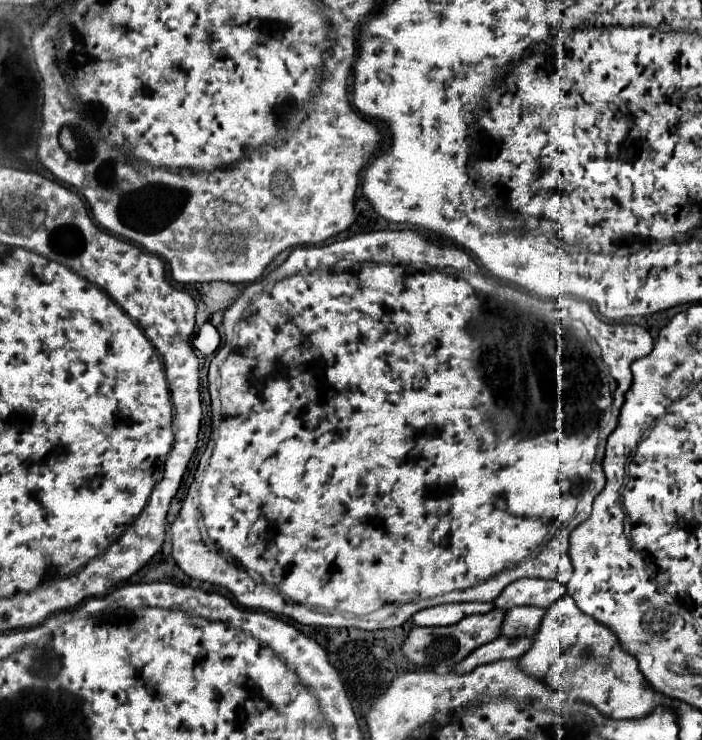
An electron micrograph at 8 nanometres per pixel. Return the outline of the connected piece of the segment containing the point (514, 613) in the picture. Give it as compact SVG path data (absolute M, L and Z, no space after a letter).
M513 607L505 615L501 635L505 637L533 637L539 629L545 611L539 607Z

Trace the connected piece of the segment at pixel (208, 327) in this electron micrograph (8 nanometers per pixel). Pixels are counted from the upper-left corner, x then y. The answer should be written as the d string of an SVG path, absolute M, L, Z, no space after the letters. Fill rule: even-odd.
M209 321L201 325L199 333L197 333L195 339L193 339L193 347L195 347L197 351L201 351L203 355L211 355L211 353L215 353L217 347L219 347L219 343L221 343L219 331L217 331Z

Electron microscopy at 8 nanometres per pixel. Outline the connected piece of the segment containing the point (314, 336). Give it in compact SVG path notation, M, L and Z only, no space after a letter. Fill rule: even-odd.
M373 231L373 233L361 233L361 235L353 235L353 236L351 236L351 237L348 237L348 238L346 238L346 239L343 239L343 240L337 240L337 241L335 241L335 242L333 242L333 243L331 243L331 245L320 245L320 246L301 246L301 247L296 247L296 248L294 248L294 249L293 249L293 250L292 250L292 251L291 251L291 253L290 253L290 255L289 255L289 259L287 259L287 261L285 261L285 263L283 263L283 265L279 265L279 267L277 267L277 269L275 269L275 271L271 271L271 273L269 273L269 275L267 275L267 277L263 277L263 279L261 279L261 281L257 281L257 283L251 283L251 285L249 285L249 287L245 287L245 291L243 291L243 293L241 293L241 295L239 295L239 299L235 299L235 303L233 303L233 305L231 305L231 307L229 307L229 309L227 309L227 311L225 311L225 313L223 313L223 331L225 331L225 337L227 337L227 343L235 343L235 345L233 345L233 351L235 351L235 353L237 353L237 357L241 357L241 359L243 359L243 361L245 361L245 363L241 363L241 367L237 367L237 371L239 371L239 373L235 373L235 375L233 375L233 377L231 377L231 373L229 373L229 371L231 371L231 363L223 363L223 365L221 365L221 357L213 357L213 371L211 371L211 375L213 375L213 385L211 385L211 387L209 387L209 389L211 389L211 395L213 395L213 415L215 415L215 409L217 409L217 405L219 405L219 393L221 393L221 419L219 419L219 421L217 421L217 423L215 423L215 425L217 425L217 427L215 427L215 429L217 429L217 433L213 433L213 432L212 432L212 436L211 436L211 438L210 438L210 440L209 440L209 442L208 442L208 444L207 444L207 448L211 448L211 449L207 449L207 450L206 450L206 451L205 451L205 452L204 452L204 454L203 454L203 456L205 456L205 457L202 457L202 458L204 458L204 459L201 459L201 460L200 460L200 464L199 464L199 466L198 466L198 467L197 467L197 470L196 470L196 472L195 472L195 474L194 474L194 480L193 480L193 485L191 485L191 486L190 486L190 487L189 487L189 493L187 493L187 499L185 499L185 501L183 501L183 507L181 507L181 511L179 511L179 517L177 517L177 519L175 519L175 521L173 521L173 525L171 525L171 543L173 543L173 559L175 559L175 563L177 563L177 565L179 565L179 567L181 567L181 571L185 571L185 573L187 573L187 575L189 575L189 577L191 577L191 579L199 579L199 581L207 581L207 583L213 583L213 585L223 585L223 587L225 587L225 589L229 589L229 591L231 591L231 593L233 593L233 597L235 597L235 599L237 599L237 603L239 603L239 605L241 605L241 607L247 607L247 609L249 609L249 607L251 607L251 609L261 609L261 611L271 611L271 613L275 613L275 615L285 615L285 617L289 617L289 619L295 619L295 621L299 621L299 623L303 623L303 625L321 625L321 627L357 627L357 629L362 629L362 630L367 630L367 631L373 631L373 630L378 630L378 629L385 629L385 628L387 628L387 629L390 629L390 628L394 628L394 627L397 627L397 625L402 625L402 624L404 624L404 623L405 623L405 622L406 622L406 621L408 621L408 620L409 620L409 619L410 619L410 618L411 618L411 617L412 617L412 616L413 616L413 613L415 613L415 611L421 611L421 609L427 609L427 607L433 607L433 605L441 605L441 603L463 603L463 601L493 601L493 599L495 599L495 597L497 597L497 595L499 595L499 593L501 593L501 591L503 591L503 589L505 589L505 587L507 587L507 585L509 585L509 583L513 583L513 581L517 581L517 579L521 579L521 577L545 577L545 579L557 579L557 581L561 581L561 583L563 583L563 585L567 585L567 583L569 583L569 579L571 579L571 575L573 575L573 567L571 567L571 559L569 559L569 535L571 535L571 531L573 531L573 529L575 529L575 527L577 527L577 525L579 525L579 523L583 523L583 521L585 521L585 519L587 519L587 516L588 516L588 518L589 518L589 516L590 516L590 514L591 514L591 511L592 511L592 505L593 505L593 501L594 501L594 499L595 499L595 495L598 495L598 494L599 494L599 493L600 493L600 492L601 492L601 491L602 491L602 490L603 490L603 489L604 489L604 487L605 487L605 484L606 484L606 477L605 477L605 474L604 474L604 471L603 471L603 468L602 468L602 459L603 459L603 458L604 458L604 452L605 452L605 446L606 446L606 442L607 442L607 438L608 438L608 436L609 436L609 434L610 434L610 433L611 433L611 432L612 432L612 431L613 431L613 430L614 430L614 429L615 429L615 427L616 427L616 426L617 426L617 424L606 424L606 425L604 425L604 426L603 426L603 427L597 427L597 423L601 423L601 409L599 409L599 407L597 407L597 403L595 403L595 399L597 399L597 397L599 397L599 389L601 389L601 387L603 387L603 383L605 383L605 377L603 377L603 373L607 373L607 366L608 366L608 365L609 365L609 369L611 369L611 374L610 374L610 377L611 377L611 380L610 380L610 382L609 382L609 387L610 387L610 389L611 389L611 392L612 392L612 395L613 395L613 403L612 403L612 409L614 409L614 410L615 410L615 411L617 411L617 423L618 423L618 417L619 417L619 413L620 413L620 408L621 408L621 406L622 406L622 404L623 404L623 403L624 403L624 401L625 401L625 393L626 393L626 392L627 392L627 391L628 391L628 389L629 389L629 387L630 387L630 386L631 386L631 384L632 384L632 372L631 372L631 369L629 369L629 365L631 365L631 363L633 363L633 361L635 361L635 359L639 359L639 357L645 357L645 355L647 355L647 353L649 353L649 351L653 351L653 343L655 343L655 341L653 341L653 337L651 337L651 335L649 335L649 331L647 331L647 329L643 329L643 327L639 327L639 325L625 325L625 323L605 323L605 321L604 321L604 320L606 320L606 321L607 321L607 320L611 320L611 319L607 319L607 317L603 317L603 315L601 315L601 313L599 313L599 309L597 309L597 305L595 305L595 303L591 303L591 301L585 301L585 299L575 299L575 297L561 297L561 299L541 299L541 297L537 297L537 295L533 295L533 293L529 293L529 289L523 289L523 287L519 287L519 285L513 285L513 283L507 283L507 281L501 281L501 279L497 279L497 277L495 277L495 275L491 275L491 273L489 273L489 271L487 271L487 269L485 269L485 267L483 267L483 265L481 265L481 261L479 261L479 259L477 259L477 257L475 257L475 255L471 255L471 251L465 251L465 249L461 249L461 247L459 247L459 245L453 245L453 243L451 243L451 241L447 241L447 242L449 242L449 243L445 243L445 245L439 245L439 243L433 243L433 241L429 241L429 239L427 239L427 237L423 237L423 235L421 235L421 233L417 233L417 231ZM343 259L345 259L345 261L357 261L357 263L355 263L355 265L353 265L353 267L349 267L349 269L345 269L345 271L335 271L335 269L333 269L333 265L335 265L335 263L337 263L337 261L343 261ZM515 331L557 331L557 333L515 333ZM531 349L537 349L537 353L539 353L539 365L531 365ZM493 425L531 425L531 427L493 427Z

